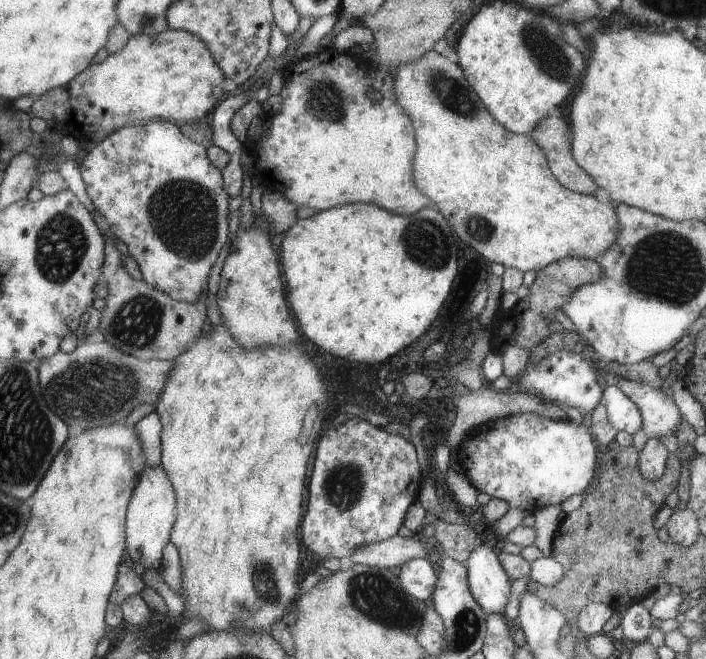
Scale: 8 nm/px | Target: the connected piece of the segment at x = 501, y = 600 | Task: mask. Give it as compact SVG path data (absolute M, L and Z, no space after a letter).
M483 539L483 543L478 545L471 552L466 566L468 569L468 584L472 596L476 599L476 602L488 613L496 613L504 616L504 608L507 607L510 598L510 577L509 573L505 570L504 564L500 564L501 560L498 560L498 556L494 554L494 550L490 546L485 546L486 542Z

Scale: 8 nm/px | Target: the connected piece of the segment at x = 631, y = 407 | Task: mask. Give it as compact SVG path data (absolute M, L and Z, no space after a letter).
M616 385L607 387L603 398L600 404L608 408L609 421L617 431L633 435L643 428L640 409Z

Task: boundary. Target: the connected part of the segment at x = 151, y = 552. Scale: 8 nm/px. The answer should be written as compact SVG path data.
M162 466L144 468L136 488L133 490L129 506L129 516L126 517L126 548L133 561L137 560L146 569L159 570L162 550L171 537L173 526L177 520L177 495L169 474Z

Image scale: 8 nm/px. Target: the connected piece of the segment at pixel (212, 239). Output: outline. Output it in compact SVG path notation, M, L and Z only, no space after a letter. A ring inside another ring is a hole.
M154 119L116 129L90 147L79 168L95 210L109 222L113 236L127 244L143 280L173 299L185 303L200 300L200 294L208 291L210 270L230 234L224 175L210 162L207 148L194 144L179 124Z

